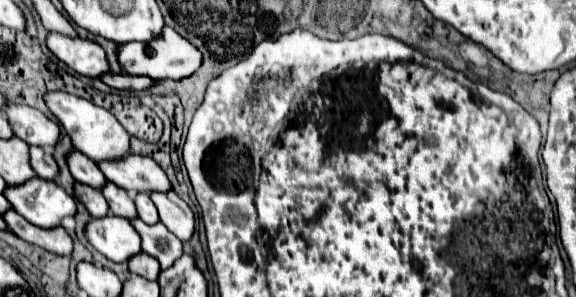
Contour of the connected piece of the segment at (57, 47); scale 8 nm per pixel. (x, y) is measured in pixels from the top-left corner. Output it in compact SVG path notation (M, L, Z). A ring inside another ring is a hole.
M50 33L46 39L48 49L72 67L76 73L86 77L100 77L100 73L108 73L110 65L104 49L88 39L70 39L60 33Z

